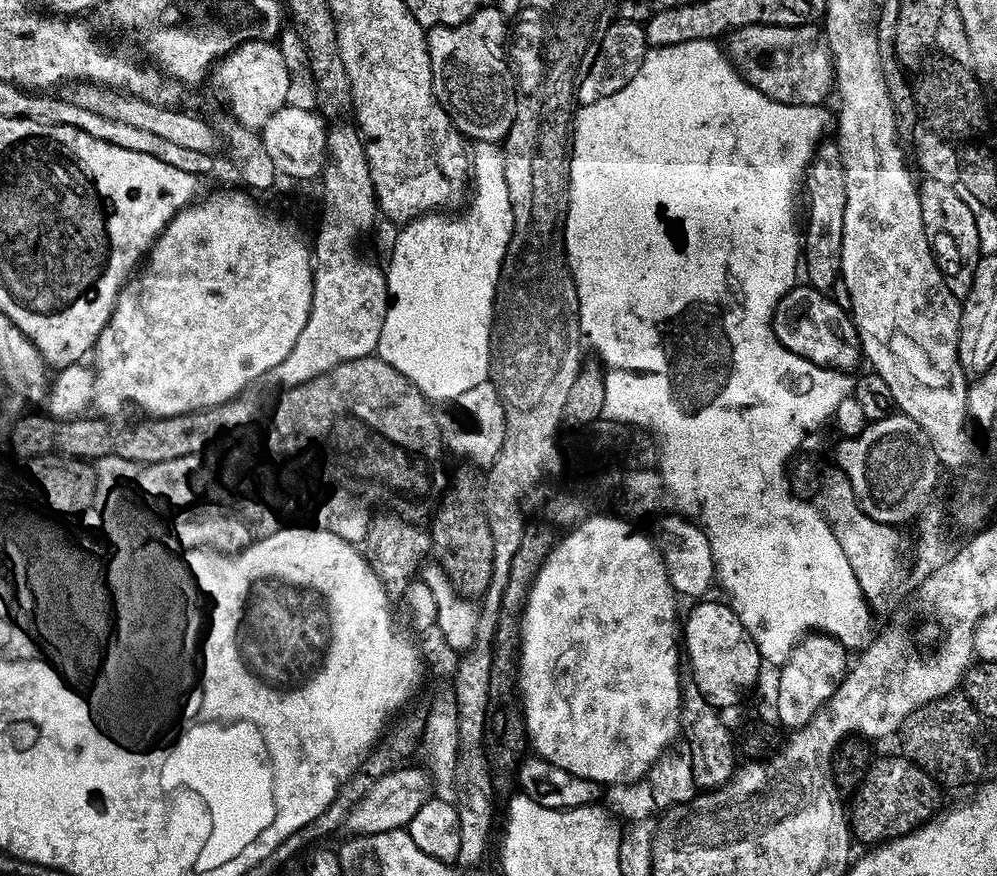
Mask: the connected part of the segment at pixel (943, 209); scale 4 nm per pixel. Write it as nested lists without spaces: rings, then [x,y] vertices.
[[[929,179],[923,183],[919,185],[918,191],[922,206],[922,226],[926,230],[928,244],[932,247],[932,255],[936,257],[936,265],[950,294],[962,298],[972,285],[974,258],[981,255],[974,214],[952,186]]]

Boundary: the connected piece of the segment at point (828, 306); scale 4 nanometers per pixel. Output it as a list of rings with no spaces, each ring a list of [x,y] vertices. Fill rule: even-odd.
[[[797,286],[790,289],[778,302],[772,316],[772,329],[783,348],[813,360],[823,368],[852,370],[856,363],[861,363],[860,335],[856,333],[851,315],[838,306],[831,295],[819,292],[817,288]]]

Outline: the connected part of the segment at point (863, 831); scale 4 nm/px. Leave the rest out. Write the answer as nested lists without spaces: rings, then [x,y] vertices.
[[[903,755],[884,756],[873,760],[869,772],[850,800],[850,831],[864,846],[879,846],[910,834],[937,815],[941,785],[937,784],[913,760]]]

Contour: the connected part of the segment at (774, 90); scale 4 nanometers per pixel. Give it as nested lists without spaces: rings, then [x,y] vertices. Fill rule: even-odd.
[[[819,23],[806,26],[755,24],[740,28],[727,37],[726,52],[744,79],[771,100],[783,104],[823,105],[831,92],[833,95],[836,66],[828,34]]]

